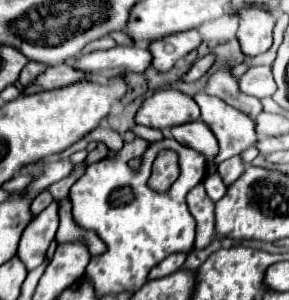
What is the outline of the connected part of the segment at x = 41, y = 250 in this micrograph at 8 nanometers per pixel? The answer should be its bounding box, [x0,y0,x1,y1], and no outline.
[17,201,59,271]

